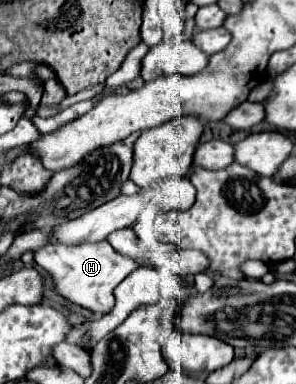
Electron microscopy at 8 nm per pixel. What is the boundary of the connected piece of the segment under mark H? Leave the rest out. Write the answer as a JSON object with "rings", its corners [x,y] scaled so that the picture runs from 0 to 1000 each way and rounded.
{"rings":[[[361,625],[274,641],[166,635],[118,656],[118,682],[179,719],[186,750],[206,771],[321,818],[361,818],[389,797],[382,755],[429,714],[463,698],[456,677],[402,661]]]}

